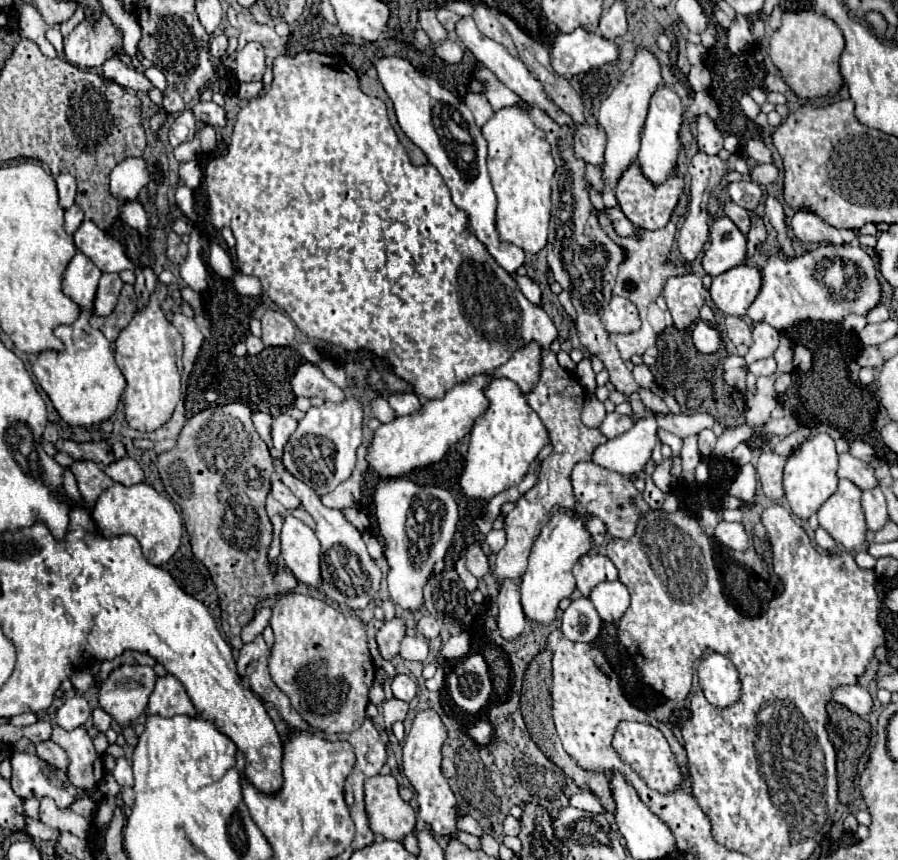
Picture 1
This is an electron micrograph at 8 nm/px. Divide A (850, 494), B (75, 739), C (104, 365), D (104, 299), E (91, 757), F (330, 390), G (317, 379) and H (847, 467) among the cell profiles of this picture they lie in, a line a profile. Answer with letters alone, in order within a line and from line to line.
A
B E
C
D
F G
H

